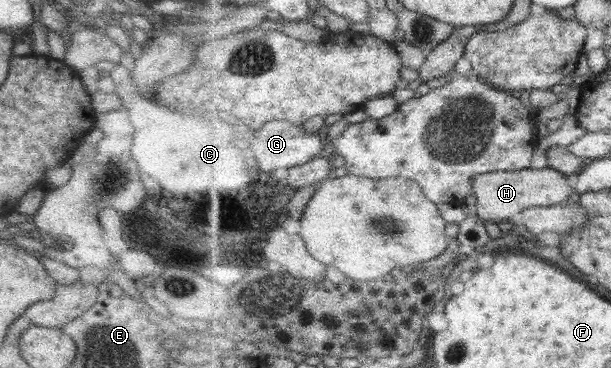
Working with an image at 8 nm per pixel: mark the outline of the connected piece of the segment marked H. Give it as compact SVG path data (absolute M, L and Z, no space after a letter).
M549 166L542 169L495 171L478 174L472 180L472 194L477 200L477 216L498 223L509 220L529 207L548 207L569 201L574 189L567 184L567 175Z

